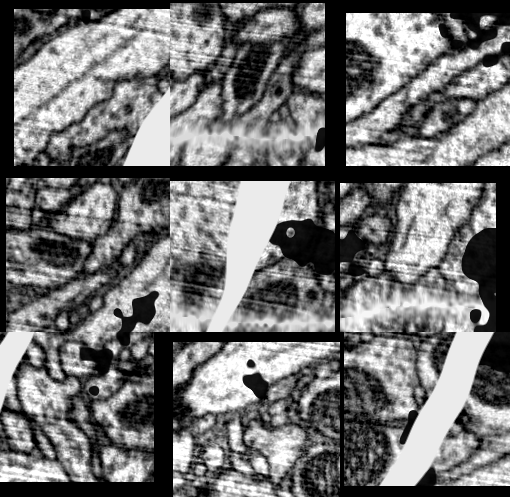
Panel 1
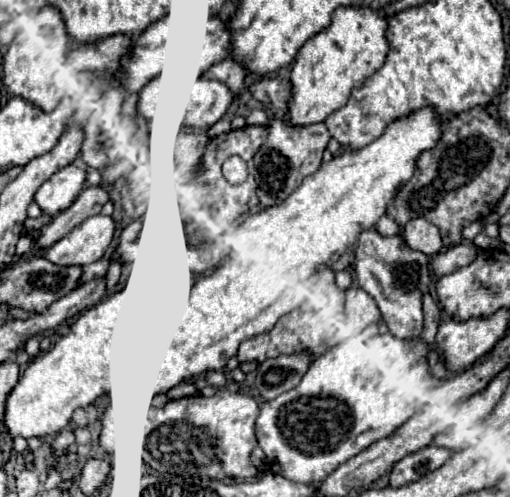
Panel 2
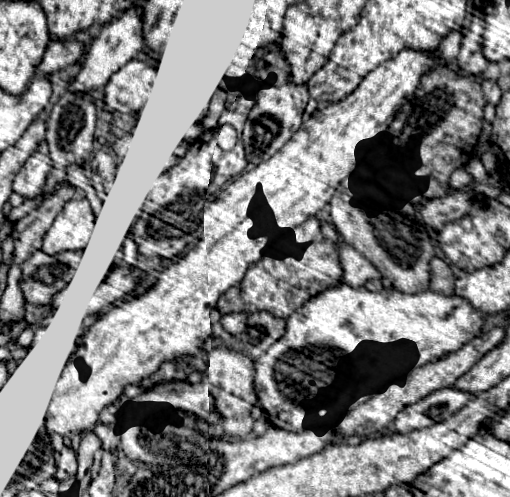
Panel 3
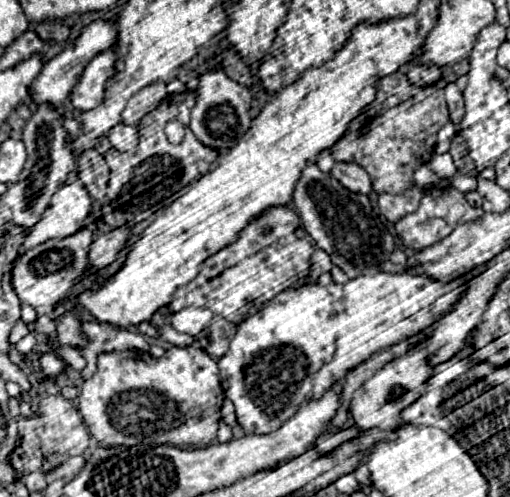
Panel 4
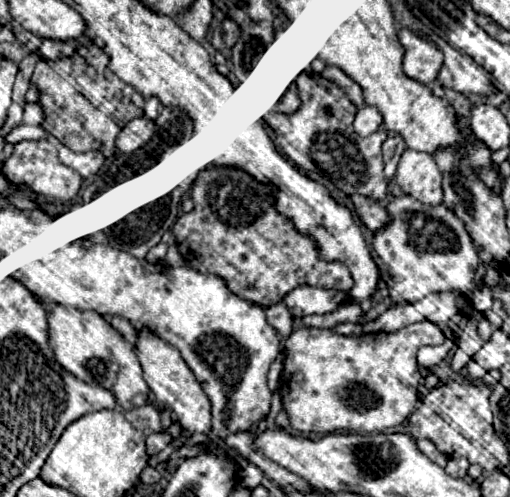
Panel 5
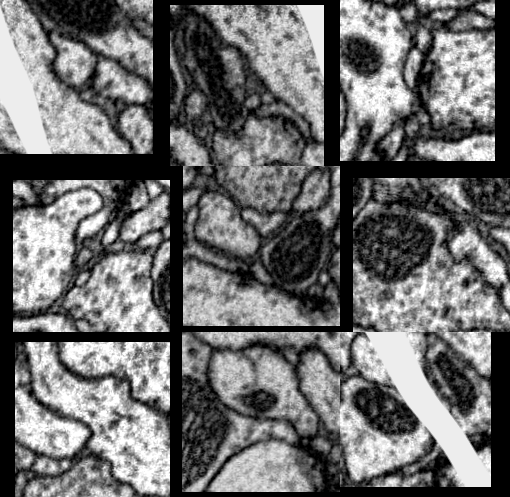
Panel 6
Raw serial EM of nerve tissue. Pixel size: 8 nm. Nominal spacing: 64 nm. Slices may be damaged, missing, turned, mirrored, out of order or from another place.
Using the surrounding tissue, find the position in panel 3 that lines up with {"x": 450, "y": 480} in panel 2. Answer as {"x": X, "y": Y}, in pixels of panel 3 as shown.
{"x": 464, "y": 424}

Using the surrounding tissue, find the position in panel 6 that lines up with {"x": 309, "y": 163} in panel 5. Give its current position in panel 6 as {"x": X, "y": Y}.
{"x": 466, "y": 201}

